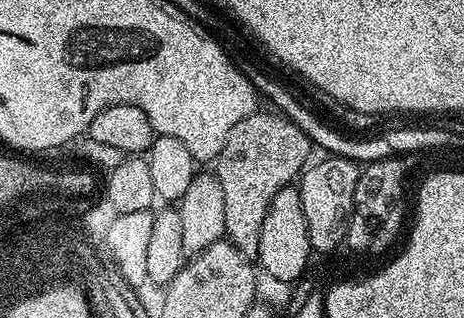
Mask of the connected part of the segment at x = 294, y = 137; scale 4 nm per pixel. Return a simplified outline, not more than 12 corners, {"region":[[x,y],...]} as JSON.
{"region":[[259,109],[216,160],[226,235],[257,256],[274,195],[312,159],[309,137]]}

